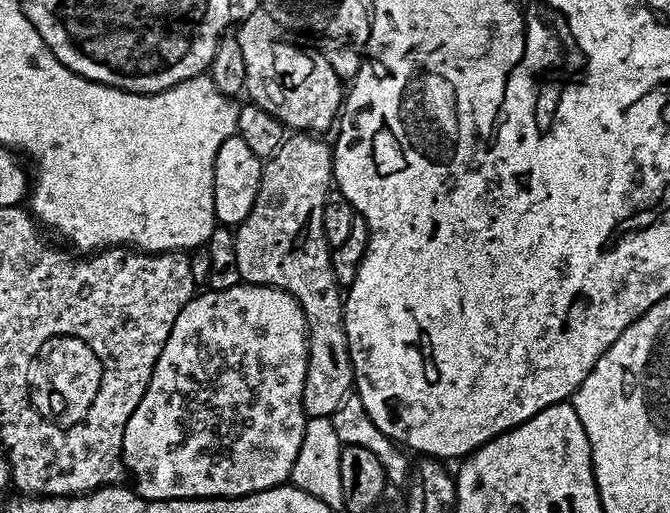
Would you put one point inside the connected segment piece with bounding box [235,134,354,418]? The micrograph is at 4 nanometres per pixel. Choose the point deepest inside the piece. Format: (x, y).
(280, 244)

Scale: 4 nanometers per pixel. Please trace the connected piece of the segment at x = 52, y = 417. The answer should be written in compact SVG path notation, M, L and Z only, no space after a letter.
M52 336L48 338L48 344L42 350L42 356L36 358L30 366L30 382L34 390L34 400L38 408L42 410L44 422L48 422L54 430L58 432L72 432L78 426L86 426L86 420L90 416L90 410L96 408L96 400L100 396L100 384L106 380L106 368L104 358L98 354L98 350L86 340L86 338L62 338L62 336Z

